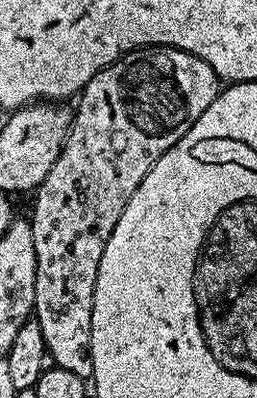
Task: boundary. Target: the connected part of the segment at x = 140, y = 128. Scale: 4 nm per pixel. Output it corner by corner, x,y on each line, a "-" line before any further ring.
148,46
135,48
132,52
127,52
124,56
114,60
107,68
102,68
79,93
77,97
79,109
77,107
74,109
67,141
63,143
63,149
57,158
57,162
53,162
53,170
49,170
49,174
45,174
45,182
41,182
35,189
33,193
35,205
32,206
31,213
29,213
31,229
33,230
33,250
37,254
37,282
35,283
33,318
41,326
41,334
45,338
47,354
52,365
72,371
73,374
84,380
90,379
93,370
91,358
93,294
97,286
97,266
101,266
101,254
105,254
105,242
109,242
109,234
113,234
113,226
117,226
117,218
121,218
121,214
125,214
125,206
129,206
129,198
133,198
133,194
137,190
137,186
141,186
145,174
149,174
149,170
153,170
153,166
159,161
161,154
168,152
187,133
189,126
193,126
193,122
197,122
197,118
201,118
201,114
205,114
209,102
213,102
213,98
218,96
220,91
221,81
219,77
201,58
183,52
179,48

